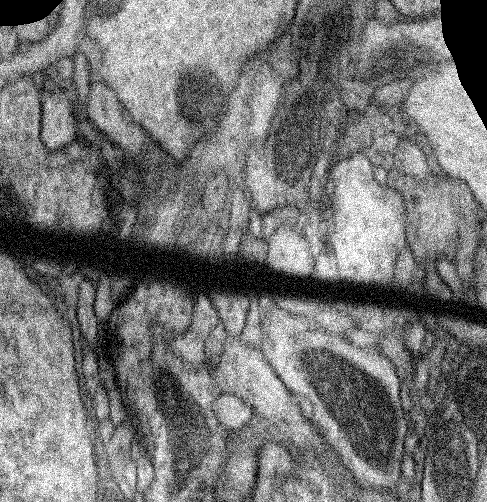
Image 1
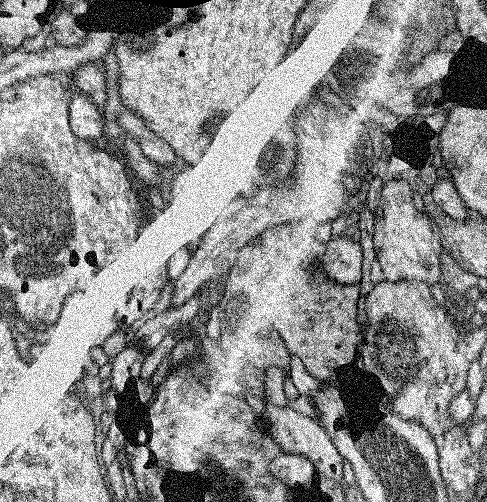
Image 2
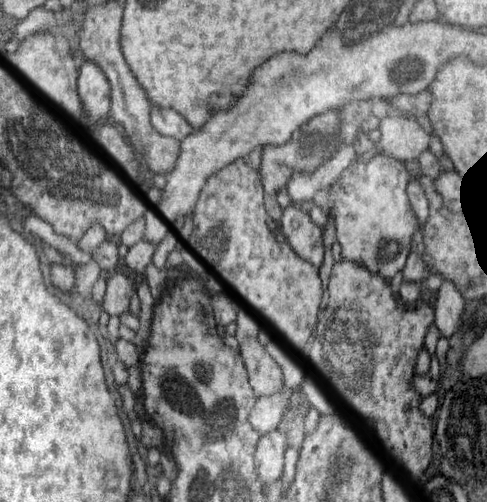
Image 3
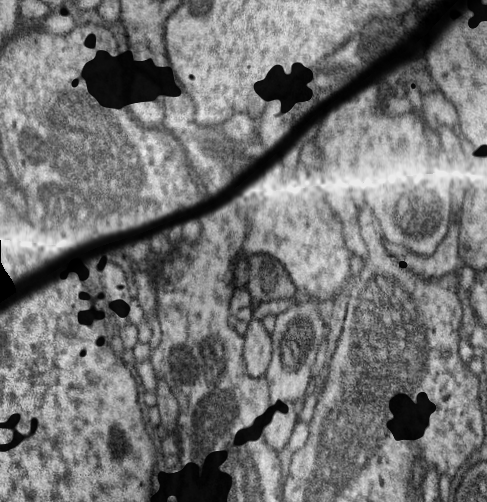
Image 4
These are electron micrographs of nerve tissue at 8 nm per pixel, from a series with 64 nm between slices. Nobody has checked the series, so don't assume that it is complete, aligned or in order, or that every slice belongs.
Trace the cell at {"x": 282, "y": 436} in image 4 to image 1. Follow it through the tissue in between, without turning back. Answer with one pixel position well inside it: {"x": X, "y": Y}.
{"x": 238, "y": 478}

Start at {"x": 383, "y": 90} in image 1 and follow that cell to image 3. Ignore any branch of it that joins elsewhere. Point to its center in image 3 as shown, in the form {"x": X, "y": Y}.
{"x": 419, "y": 105}

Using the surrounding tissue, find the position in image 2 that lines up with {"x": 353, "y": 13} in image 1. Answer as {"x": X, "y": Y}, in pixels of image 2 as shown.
{"x": 410, "y": 44}

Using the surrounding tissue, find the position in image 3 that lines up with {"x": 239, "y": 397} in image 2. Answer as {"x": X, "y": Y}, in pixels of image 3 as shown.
{"x": 230, "y": 346}

